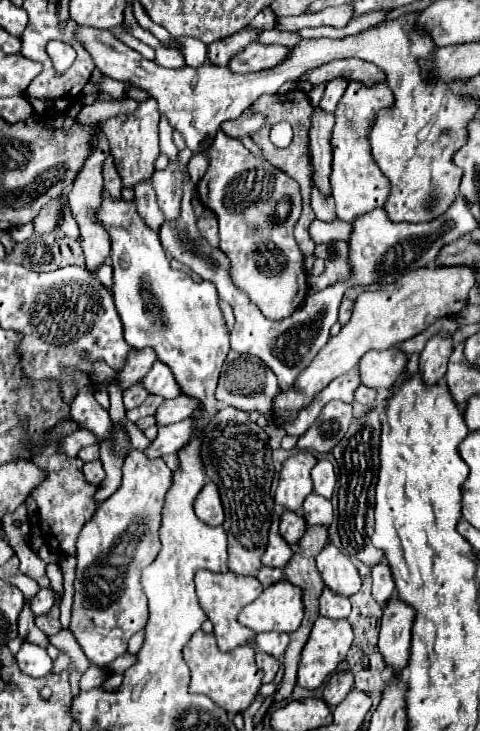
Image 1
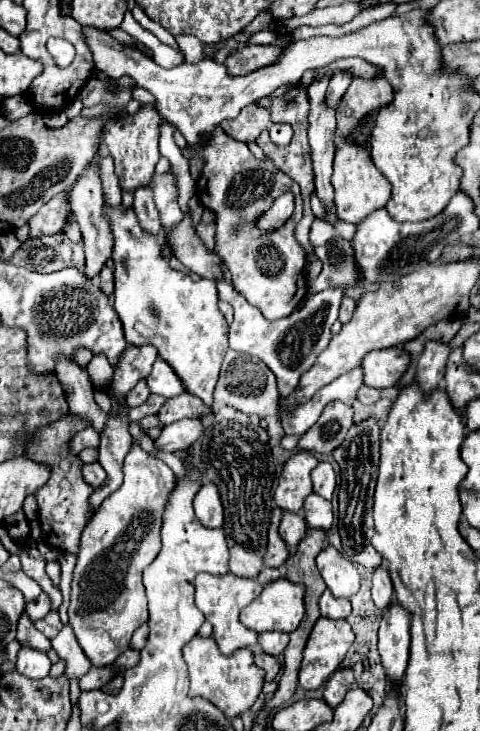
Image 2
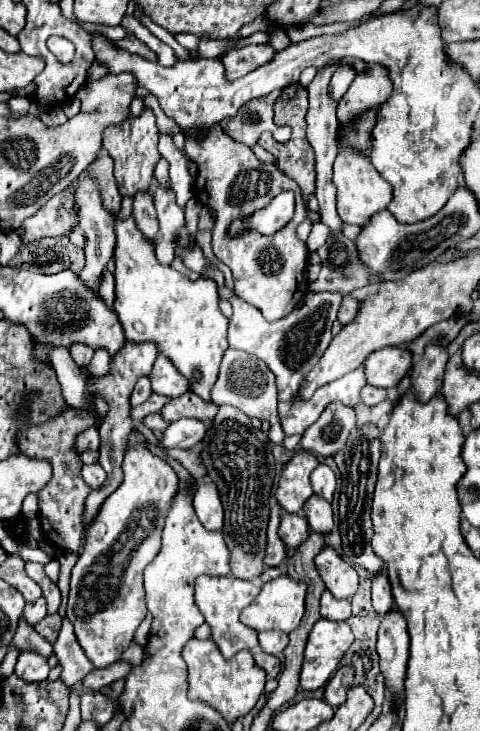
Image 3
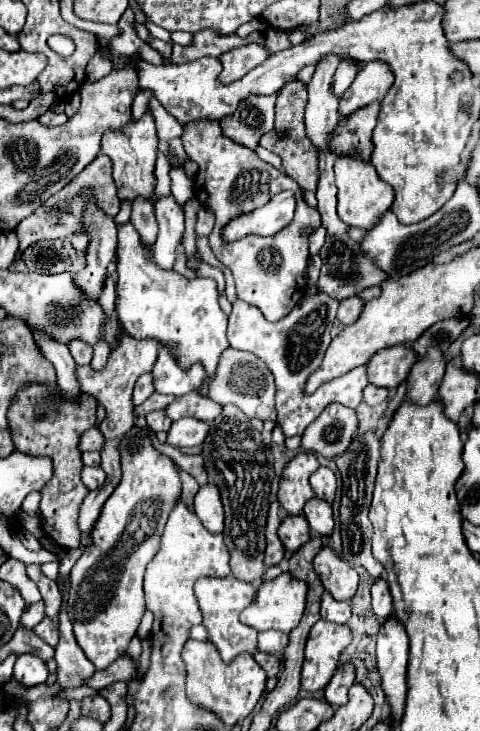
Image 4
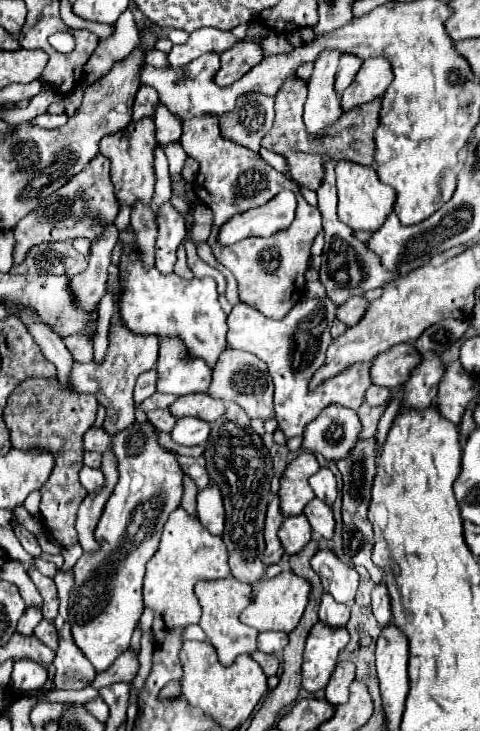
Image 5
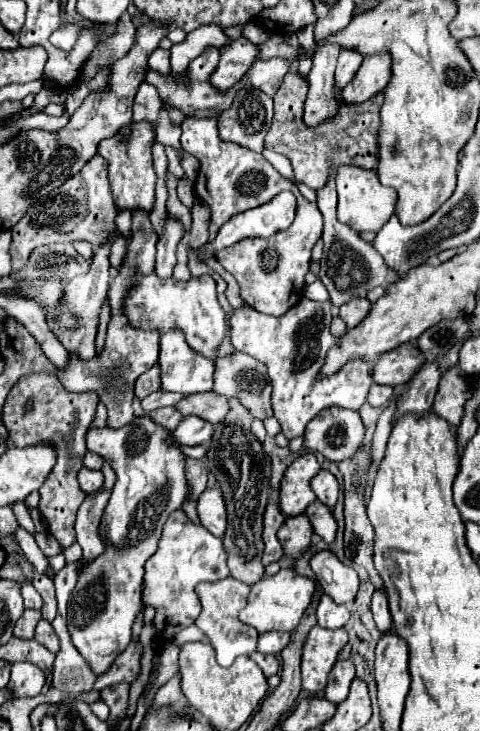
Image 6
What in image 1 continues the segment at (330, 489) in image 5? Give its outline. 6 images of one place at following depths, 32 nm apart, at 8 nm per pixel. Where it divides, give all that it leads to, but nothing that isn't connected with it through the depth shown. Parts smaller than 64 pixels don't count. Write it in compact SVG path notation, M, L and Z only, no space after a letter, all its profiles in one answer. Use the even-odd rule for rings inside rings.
M318 460L316 466L312 468L312 480L314 480L314 492L324 496L324 498L332 498L334 492L334 484L336 484L336 474L334 468L328 460Z

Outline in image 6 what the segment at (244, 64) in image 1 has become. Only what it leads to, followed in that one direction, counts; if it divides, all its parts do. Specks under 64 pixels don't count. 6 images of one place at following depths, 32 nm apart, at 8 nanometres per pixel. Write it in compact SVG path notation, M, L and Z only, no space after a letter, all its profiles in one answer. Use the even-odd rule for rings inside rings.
M236 38L230 46L220 50L218 70L210 76L210 82L220 90L228 90L228 86L234 86L234 82L238 82L258 58L260 54L256 44L246 38Z

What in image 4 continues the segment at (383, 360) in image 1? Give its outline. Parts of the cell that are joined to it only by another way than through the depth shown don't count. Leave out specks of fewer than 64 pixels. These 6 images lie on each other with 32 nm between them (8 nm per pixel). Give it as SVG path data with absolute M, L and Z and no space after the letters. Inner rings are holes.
M394 346L374 354L368 360L368 382L382 388L396 388L408 378L410 368L416 362L414 350L410 346Z

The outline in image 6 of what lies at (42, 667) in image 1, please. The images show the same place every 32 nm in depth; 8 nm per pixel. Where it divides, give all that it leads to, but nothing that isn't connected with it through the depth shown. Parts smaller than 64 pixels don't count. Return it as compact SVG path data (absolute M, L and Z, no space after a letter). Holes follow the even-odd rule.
M16 662L12 664L12 678L8 684L8 690L12 696L36 696L40 694L42 686L46 684L44 672L32 664L32 662Z

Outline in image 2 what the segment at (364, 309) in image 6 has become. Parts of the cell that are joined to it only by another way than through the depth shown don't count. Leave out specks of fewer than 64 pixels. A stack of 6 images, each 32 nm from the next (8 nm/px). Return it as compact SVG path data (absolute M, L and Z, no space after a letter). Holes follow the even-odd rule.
M344 296L344 298L342 298L342 306L340 306L340 316L338 316L338 320L340 320L342 324L350 322L350 318L352 318L352 314L354 314L354 308L356 308L356 300Z

